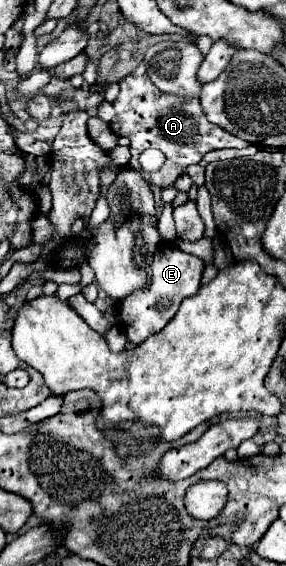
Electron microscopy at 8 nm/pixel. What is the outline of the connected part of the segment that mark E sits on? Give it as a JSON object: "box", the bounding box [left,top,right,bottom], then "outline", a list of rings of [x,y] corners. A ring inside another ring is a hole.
{"box":[115,244,203,346],"outline":[[[159,244],[155,250],[153,262],[151,262],[151,278],[145,288],[133,290],[129,296],[125,296],[121,302],[115,304],[115,310],[119,314],[119,324],[127,336],[127,340],[135,346],[143,344],[149,336],[161,332],[165,324],[175,316],[179,304],[183,298],[195,294],[201,286],[201,276],[203,276],[203,260],[195,258],[193,254],[187,254],[175,244]]]}

